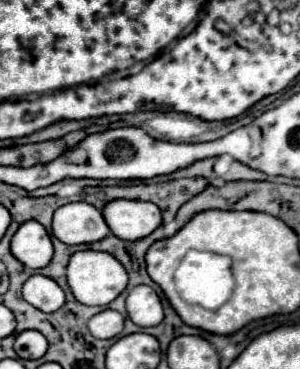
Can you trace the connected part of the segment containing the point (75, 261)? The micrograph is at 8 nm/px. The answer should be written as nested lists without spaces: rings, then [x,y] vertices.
[[[81,250],[75,252],[67,266],[67,280],[73,296],[87,306],[107,306],[113,302],[127,286],[127,272],[117,258],[109,252],[95,252],[95,250]]]

